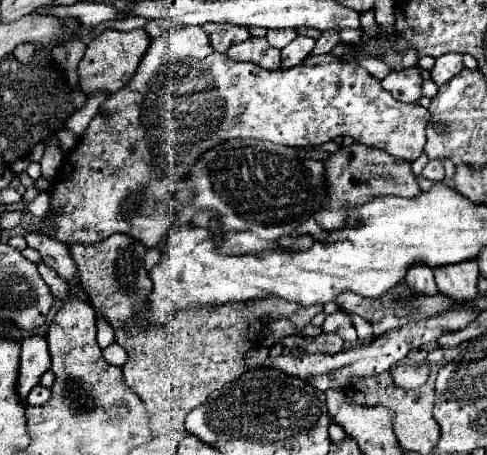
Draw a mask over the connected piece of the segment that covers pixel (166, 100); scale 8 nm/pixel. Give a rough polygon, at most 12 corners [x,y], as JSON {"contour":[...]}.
{"contour":[[199,25],[151,41],[41,225],[155,247],[227,139],[415,161],[429,111],[367,69],[267,71]]}

